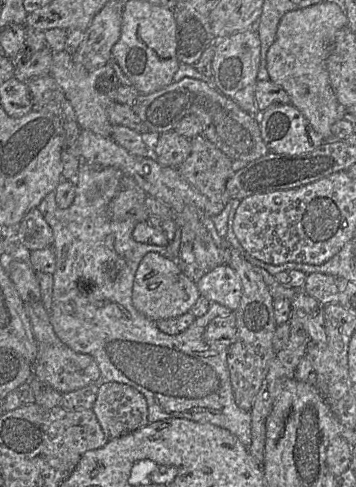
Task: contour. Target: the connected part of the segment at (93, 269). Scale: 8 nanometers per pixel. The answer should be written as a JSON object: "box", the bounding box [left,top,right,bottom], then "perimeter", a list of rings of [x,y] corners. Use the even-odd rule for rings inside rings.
{"box":[37,162,251,447],"perimeter":[[[81,162],[75,179],[75,197],[65,209],[56,204],[55,193],[48,193],[37,205],[52,229],[52,247],[56,266],[53,276],[52,305],[50,321],[56,336],[75,352],[92,356],[100,369],[100,377],[95,384],[117,382],[129,385],[144,395],[148,406],[148,423],[166,419],[186,419],[198,423],[209,423],[224,428],[249,447],[251,437],[251,412],[241,409],[235,402],[234,392],[227,366],[228,348],[210,345],[203,334],[215,317],[227,316],[232,311],[220,304],[211,303],[208,311],[183,332],[168,335],[159,330],[156,323],[136,310],[132,303],[135,273],[147,253],[157,253],[172,259],[166,247],[148,245],[135,241],[132,237],[137,221],[129,219],[113,221],[107,216],[107,208],[112,199],[122,190],[124,174],[115,167],[91,165]],[[215,351],[215,356],[201,357],[200,353]]]}

